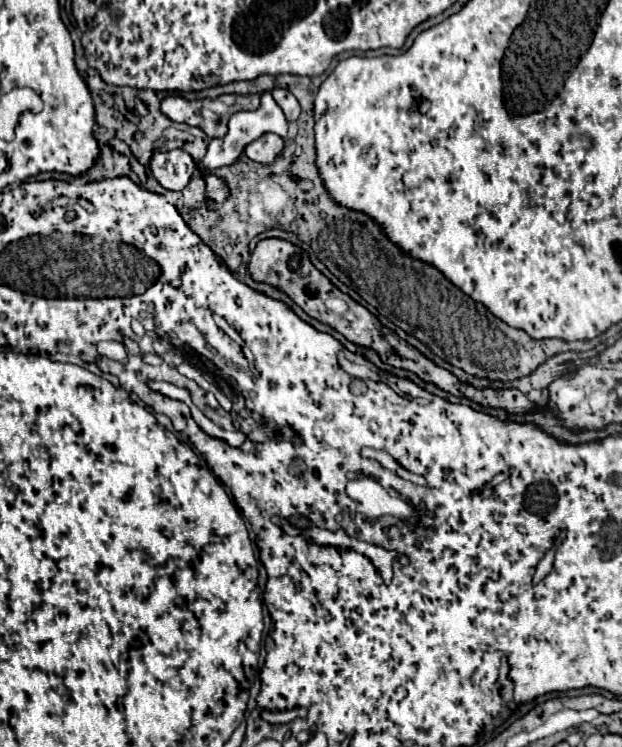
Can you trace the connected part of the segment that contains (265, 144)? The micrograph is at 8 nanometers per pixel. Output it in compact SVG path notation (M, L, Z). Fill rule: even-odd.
M263 134L247 146L247 156L259 164L271 164L283 150L283 140L277 134Z

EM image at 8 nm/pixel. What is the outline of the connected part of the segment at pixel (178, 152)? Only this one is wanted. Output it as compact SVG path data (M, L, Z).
M181 148L155 152L151 170L159 184L167 190L181 190L193 176L193 158Z

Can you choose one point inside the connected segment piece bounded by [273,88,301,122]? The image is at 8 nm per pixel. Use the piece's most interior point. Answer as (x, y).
(287, 102)

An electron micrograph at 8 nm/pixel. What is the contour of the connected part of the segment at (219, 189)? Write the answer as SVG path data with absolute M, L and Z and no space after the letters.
M207 176L205 180L207 180L207 196L211 200L217 200L217 204L221 204L229 196L227 184L221 178L217 178L217 176Z

